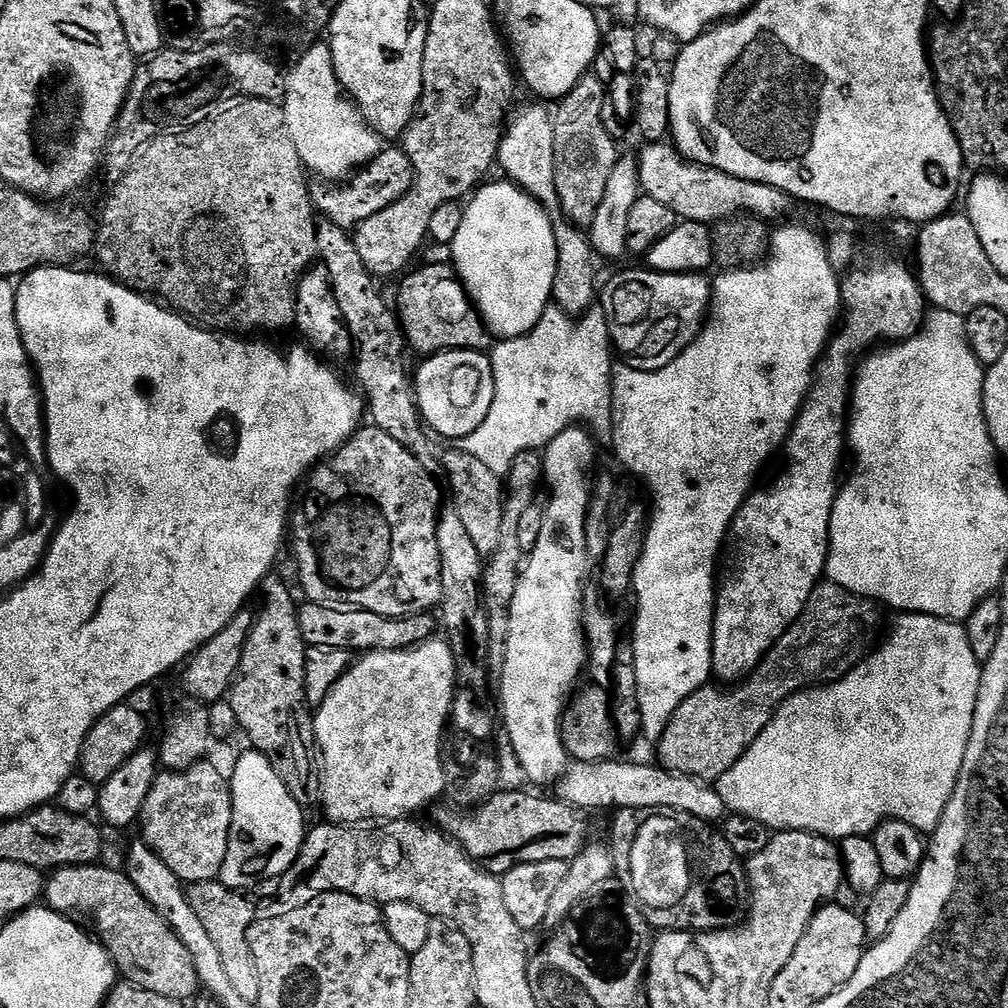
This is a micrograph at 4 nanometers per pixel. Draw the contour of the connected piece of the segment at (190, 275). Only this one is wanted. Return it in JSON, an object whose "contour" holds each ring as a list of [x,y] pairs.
{"contour":[[[242,100],[233,103],[206,122],[196,124],[192,128],[166,132],[157,140],[151,140],[142,149],[122,179],[113,187],[116,189],[104,208],[104,221],[99,221],[96,230],[94,256],[100,259],[101,266],[105,268],[101,269],[105,273],[111,274],[131,291],[147,294],[211,331],[256,334],[252,332],[258,331],[259,328],[264,332],[280,332],[288,327],[291,329],[296,322],[296,287],[300,284],[300,277],[313,267],[317,259],[318,216],[314,211],[310,186],[304,182],[304,176],[306,177],[306,169],[298,158],[298,146],[294,146],[294,138],[290,138],[283,107],[270,100]]]}

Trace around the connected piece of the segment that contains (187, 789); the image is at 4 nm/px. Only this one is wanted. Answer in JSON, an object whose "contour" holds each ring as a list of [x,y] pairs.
{"contour":[[[201,762],[190,766],[185,772],[161,771],[157,775],[154,786],[150,786],[150,794],[146,794],[146,802],[142,806],[142,814],[138,821],[138,829],[143,843],[149,844],[174,870],[174,874],[185,885],[207,884],[215,881],[226,862],[226,850],[230,846],[230,822],[232,821],[232,786],[227,775],[224,776],[209,762]]]}

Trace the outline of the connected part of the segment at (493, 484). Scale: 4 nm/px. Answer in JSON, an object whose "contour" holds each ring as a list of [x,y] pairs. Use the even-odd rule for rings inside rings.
{"contour":[[[459,450],[446,454],[444,452],[442,459],[447,476],[446,484],[452,487],[452,492],[456,495],[455,512],[462,518],[462,523],[466,526],[466,531],[470,534],[478,554],[483,558],[492,556],[494,550],[498,550],[498,542],[502,539],[502,514],[506,488],[501,477],[496,476],[494,470],[490,470],[472,454]]]}

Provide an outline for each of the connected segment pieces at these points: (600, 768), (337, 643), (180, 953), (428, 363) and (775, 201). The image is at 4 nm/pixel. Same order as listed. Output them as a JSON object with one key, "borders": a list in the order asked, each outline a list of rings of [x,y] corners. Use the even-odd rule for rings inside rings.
{"borders":[[[[613,758],[598,764],[582,763],[573,761],[569,763],[565,773],[558,781],[559,799],[565,804],[576,804],[577,801],[584,800],[589,796],[592,804],[596,808],[612,808],[611,810],[647,810],[669,808],[672,811],[694,814],[694,818],[702,818],[709,822],[723,821],[726,816],[726,809],[719,791],[711,783],[695,780],[690,776],[679,776],[676,772],[669,772],[667,768],[652,764],[619,764],[619,759]],[[583,772],[588,772],[588,780],[592,783],[592,789],[588,792],[588,780],[580,776]]],[[[304,602],[298,608],[298,626],[308,648],[337,648],[349,654],[367,654],[415,648],[433,639],[432,619],[428,614],[418,616],[383,616],[370,610]]],[[[72,864],[68,868],[55,869],[45,883],[44,900],[53,912],[67,916],[99,940],[100,945],[108,952],[109,958],[116,966],[117,973],[127,983],[136,985],[142,990],[150,990],[154,994],[162,994],[166,998],[174,998],[188,1002],[201,991],[198,970],[194,970],[194,962],[186,951],[186,946],[178,942],[178,934],[170,930],[170,926],[138,894],[138,886],[130,882],[128,873],[116,868],[100,868],[96,864]]],[[[453,350],[427,357],[421,364],[424,365],[414,372],[414,393],[423,423],[433,433],[449,436],[452,442],[474,434],[490,414],[490,402],[494,402],[491,359],[484,352]]],[[[648,142],[638,155],[640,191],[643,195],[670,206],[681,221],[711,225],[713,222],[730,220],[737,214],[755,216],[765,222],[773,222],[788,212],[790,198],[774,186],[762,182],[750,182],[734,178],[717,168],[703,168],[684,159],[668,142]]]]}

